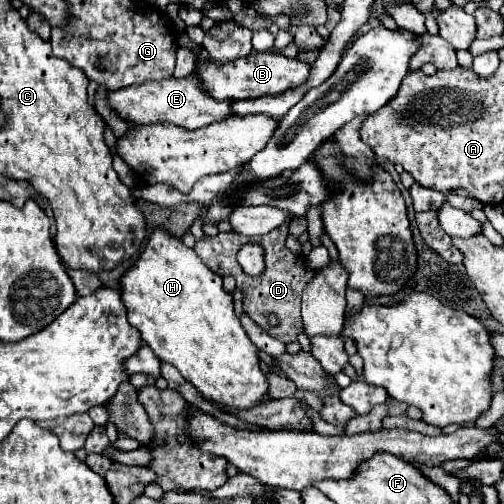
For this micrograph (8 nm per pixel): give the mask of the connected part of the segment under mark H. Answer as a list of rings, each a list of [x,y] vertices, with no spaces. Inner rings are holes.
[[[156,227],[150,233],[140,259],[122,275],[120,289],[130,325],[140,331],[140,337],[150,345],[154,355],[174,365],[182,373],[182,377],[200,391],[202,397],[226,407],[248,409],[258,405],[260,397],[268,391],[268,381],[262,369],[258,367],[256,345],[248,339],[246,331],[242,329],[240,319],[234,313],[232,295],[226,293],[222,287],[222,277],[210,271],[202,263],[202,259],[198,259],[194,249],[186,247],[166,229]]]

